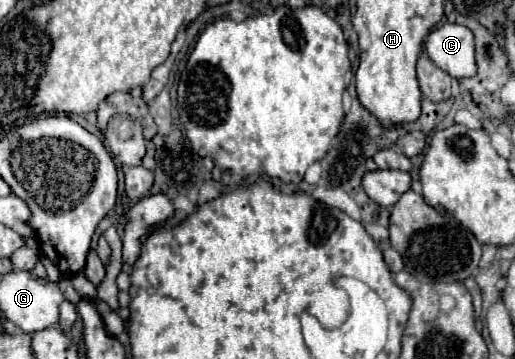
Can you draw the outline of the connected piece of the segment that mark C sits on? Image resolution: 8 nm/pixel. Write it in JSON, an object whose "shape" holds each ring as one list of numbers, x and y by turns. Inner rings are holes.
{"shape":[[454,23,438,25,428,33,424,47,428,57,452,77,464,79,476,75,474,37,468,27]]}

